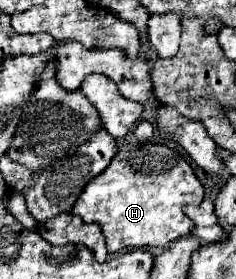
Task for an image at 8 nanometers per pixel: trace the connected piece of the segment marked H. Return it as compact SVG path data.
M129 142L111 160L111 166L93 178L71 208L85 224L99 224L107 240L107 252L131 248L165 248L169 242L189 236L193 222L183 214L185 204L199 204L203 186L193 168L177 152L153 142Z

